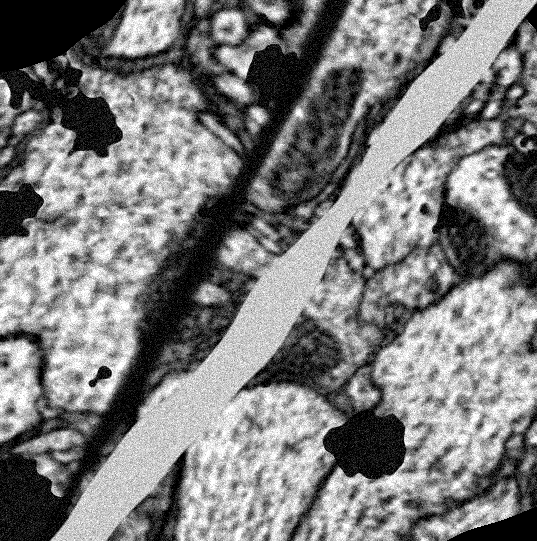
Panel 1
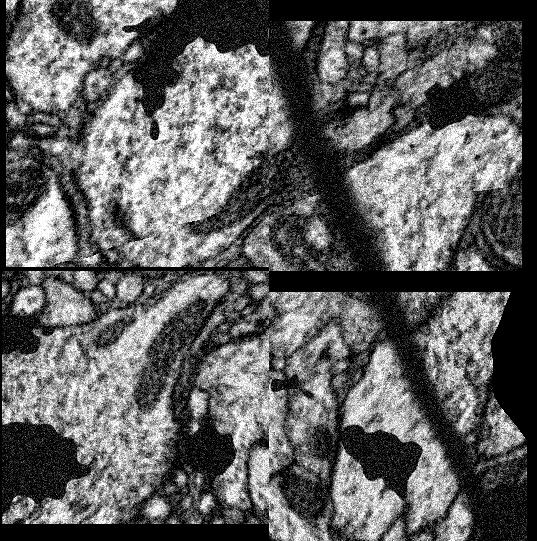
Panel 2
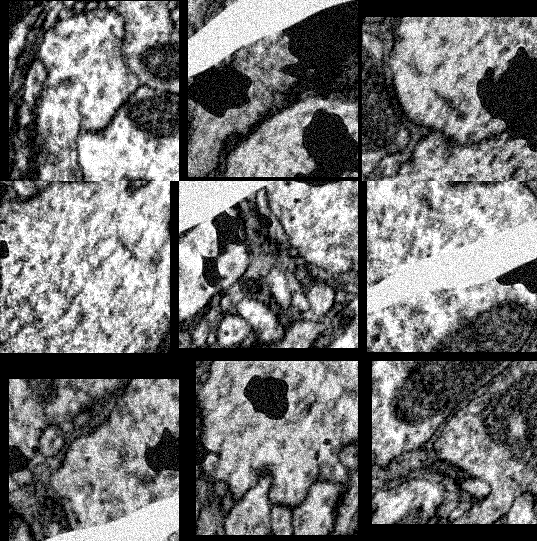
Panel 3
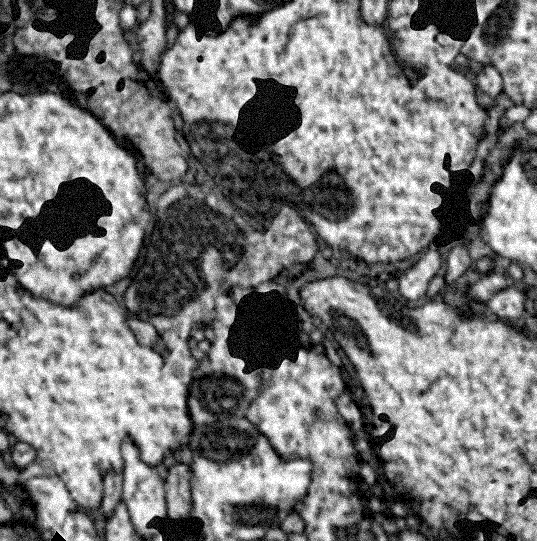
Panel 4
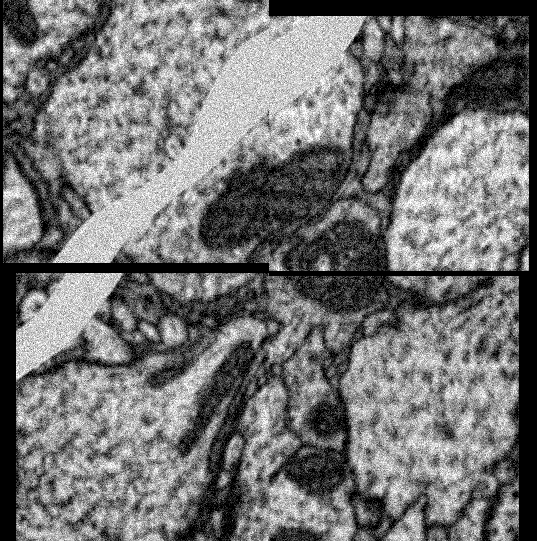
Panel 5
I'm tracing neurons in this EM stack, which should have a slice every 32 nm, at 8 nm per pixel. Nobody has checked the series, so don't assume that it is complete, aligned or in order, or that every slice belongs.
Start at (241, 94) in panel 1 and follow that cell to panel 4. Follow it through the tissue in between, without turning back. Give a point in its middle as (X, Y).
(459, 262)

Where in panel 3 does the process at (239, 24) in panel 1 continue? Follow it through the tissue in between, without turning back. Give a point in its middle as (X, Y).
(231, 331)

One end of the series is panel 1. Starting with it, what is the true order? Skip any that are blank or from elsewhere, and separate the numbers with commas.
1, 2, 5, 3, 4

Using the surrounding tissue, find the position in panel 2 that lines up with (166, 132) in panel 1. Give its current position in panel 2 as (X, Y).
(153, 207)

